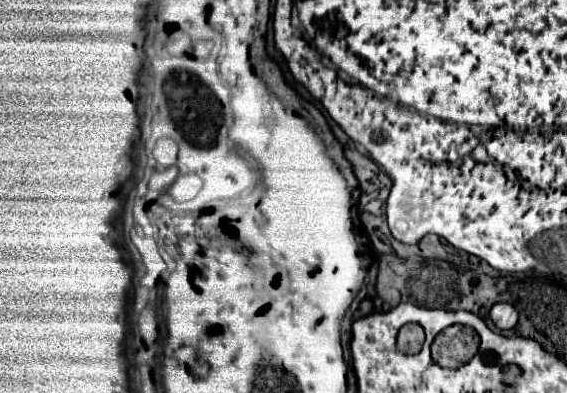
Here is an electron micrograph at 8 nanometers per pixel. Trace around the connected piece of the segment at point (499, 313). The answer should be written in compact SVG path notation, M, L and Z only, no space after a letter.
M503 302L495 304L489 316L499 330L511 330L517 324L517 310L511 304L503 304Z

